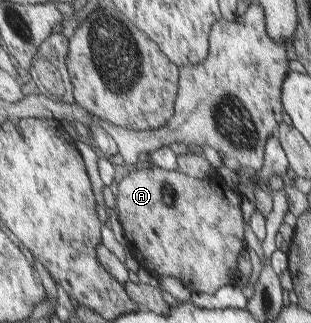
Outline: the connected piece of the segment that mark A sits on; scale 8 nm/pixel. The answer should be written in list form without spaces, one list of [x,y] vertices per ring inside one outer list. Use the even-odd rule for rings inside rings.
[[[138,165],[138,167],[130,171],[125,178],[121,178],[121,181],[117,184],[114,191],[114,196],[116,216],[122,229],[122,236],[124,237],[122,244],[129,249],[129,252],[137,263],[145,269],[149,275],[156,279],[163,276],[163,274],[173,276],[178,278],[183,284],[183,287],[189,292],[204,293],[207,295],[214,294],[215,290],[218,290],[221,286],[233,284],[231,283],[231,278],[233,278],[235,274],[238,274],[238,272],[235,272],[235,268],[231,268],[231,266],[235,266],[235,258],[237,258],[237,254],[239,254],[241,248],[243,248],[243,220],[245,217],[244,214],[241,214],[243,210],[241,198],[239,198],[229,186],[226,186],[221,178],[214,179],[209,177],[207,179],[197,179],[185,175],[179,170],[163,170],[151,165]]]

